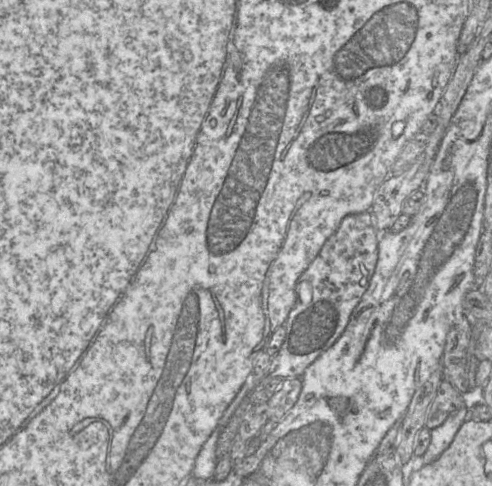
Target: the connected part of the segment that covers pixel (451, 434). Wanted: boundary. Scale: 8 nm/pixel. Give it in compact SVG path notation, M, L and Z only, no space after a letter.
M466 405L453 412L442 425L431 430L431 442L422 456L424 465L434 462L452 443L461 425L468 419Z

